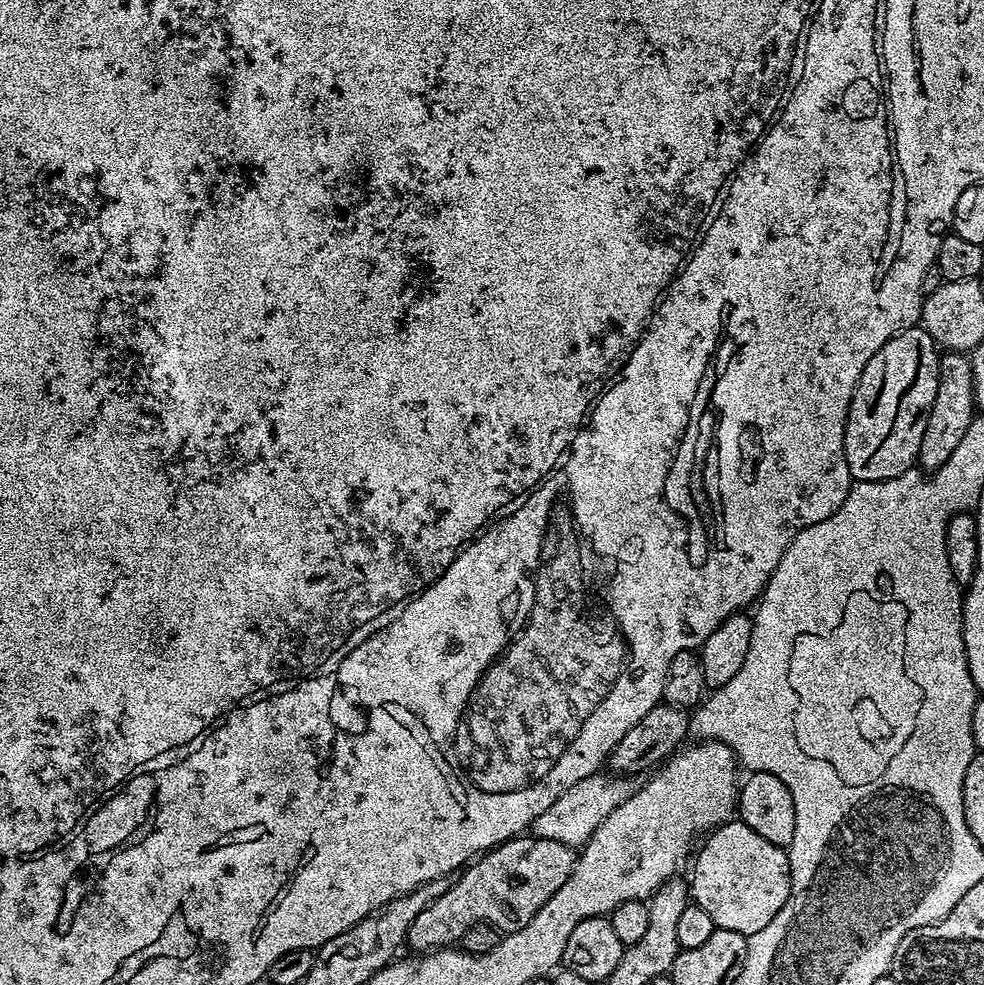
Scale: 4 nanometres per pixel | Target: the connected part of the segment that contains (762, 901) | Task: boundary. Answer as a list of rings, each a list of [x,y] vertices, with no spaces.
[[[739,818],[729,819],[707,837],[704,849],[697,851],[696,865],[692,868],[690,879],[690,896],[716,924],[717,928],[734,930],[743,936],[753,936],[762,926],[766,926],[782,910],[792,885],[792,871],[788,865],[788,853],[785,849],[774,846],[774,842],[766,842],[762,834],[754,834],[750,826],[746,826]]]

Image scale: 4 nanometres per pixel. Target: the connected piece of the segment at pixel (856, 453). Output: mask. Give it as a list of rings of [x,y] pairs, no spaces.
[[[917,326],[915,328],[908,328],[905,332],[899,332],[897,336],[890,338],[890,342],[886,342],[886,346],[882,346],[882,350],[878,350],[878,354],[874,354],[874,358],[870,358],[870,362],[866,362],[866,370],[862,370],[862,374],[858,378],[856,389],[852,395],[850,410],[848,411],[848,421],[846,422],[846,430],[844,431],[844,453],[846,454],[846,462],[848,463],[848,469],[850,470],[853,481],[898,478],[904,472],[909,471],[919,461],[922,434],[926,430],[928,415],[934,406],[934,398],[938,394],[940,358],[941,353],[938,351],[936,341],[930,338],[930,334],[922,326]]]

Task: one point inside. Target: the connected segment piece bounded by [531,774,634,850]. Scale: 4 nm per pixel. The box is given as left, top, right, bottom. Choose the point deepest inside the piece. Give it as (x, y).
(572, 818)

